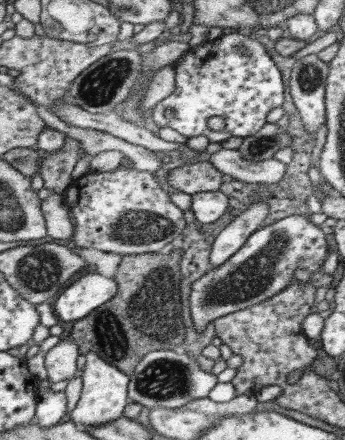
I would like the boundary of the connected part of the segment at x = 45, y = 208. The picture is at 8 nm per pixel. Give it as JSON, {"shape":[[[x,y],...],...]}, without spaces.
{"shape":[[[51,193],[41,201],[40,207],[45,221],[45,230],[48,237],[54,239],[66,239],[71,237],[73,225],[69,215],[69,209],[65,204],[62,193]]]}

